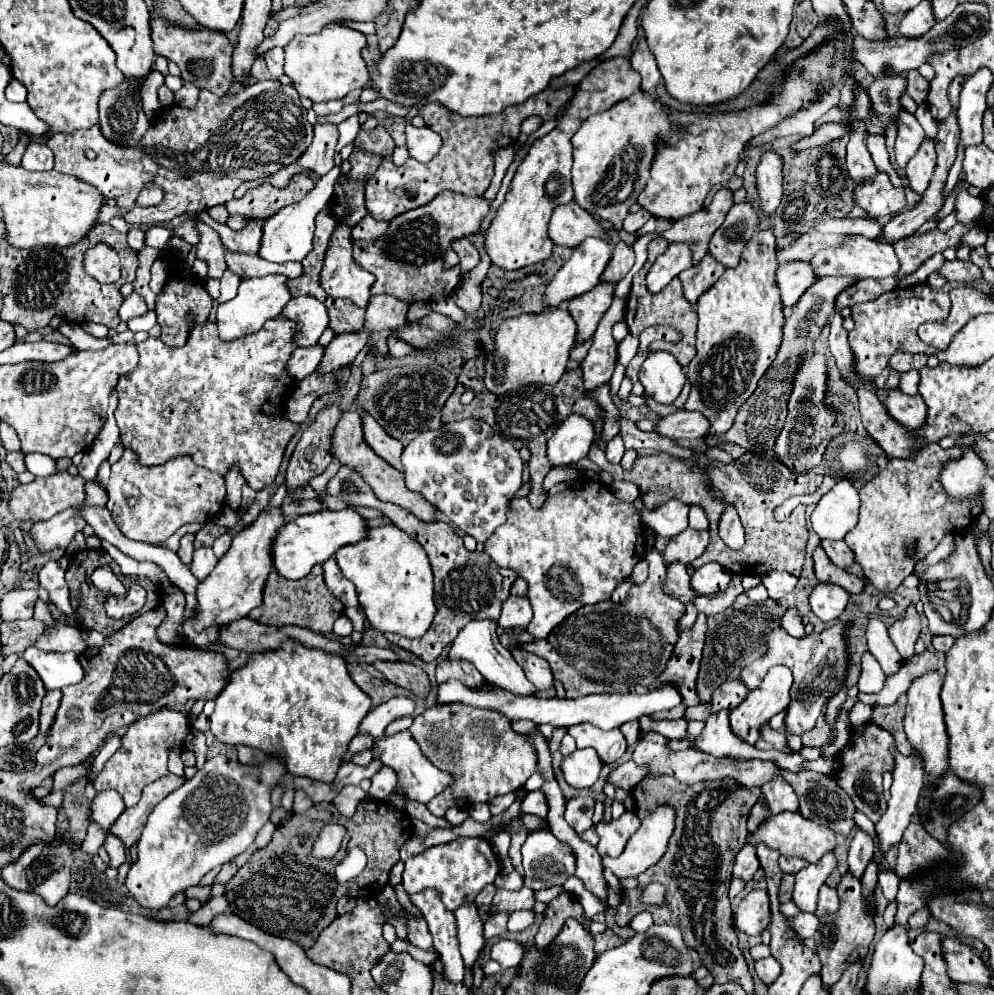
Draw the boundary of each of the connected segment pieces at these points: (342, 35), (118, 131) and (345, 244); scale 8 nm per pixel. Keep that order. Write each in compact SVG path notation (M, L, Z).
M339 23L329 25L329 29L317 35L297 35L285 47L285 75L293 79L301 97L309 97L311 101L343 99L349 91L363 89L371 81L361 57L365 47L367 39L363 33Z
M125 79L117 89L109 89L99 99L101 133L125 149L137 145L149 129L149 119L141 107L141 83Z
M341 221L329 241L325 263L319 273L319 283L329 297L345 297L351 299L357 307L365 307L371 297L369 287L373 283L373 275L363 271L353 261L351 247L351 227Z

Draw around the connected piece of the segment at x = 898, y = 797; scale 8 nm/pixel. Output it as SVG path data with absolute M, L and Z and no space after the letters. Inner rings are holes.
M895 751L893 755L895 769L889 807L875 825L882 850L888 850L901 841L905 827L917 811L919 793L925 787L925 773L921 769L921 761L917 761L917 753L901 755Z

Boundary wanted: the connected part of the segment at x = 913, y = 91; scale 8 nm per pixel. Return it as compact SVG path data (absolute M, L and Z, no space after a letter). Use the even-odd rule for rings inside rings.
M909 71L907 73L907 93L921 105L925 103L925 97L929 93L929 81L921 77L919 71Z

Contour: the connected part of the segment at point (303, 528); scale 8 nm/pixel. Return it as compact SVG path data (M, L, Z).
M353 507L341 511L323 509L311 515L299 515L295 521L289 521L279 531L273 545L273 565L279 571L279 575L285 579L303 579L305 575L311 573L313 565L331 559L333 553L337 553L337 549L357 541L365 541L367 531L369 531L367 519L359 515Z

